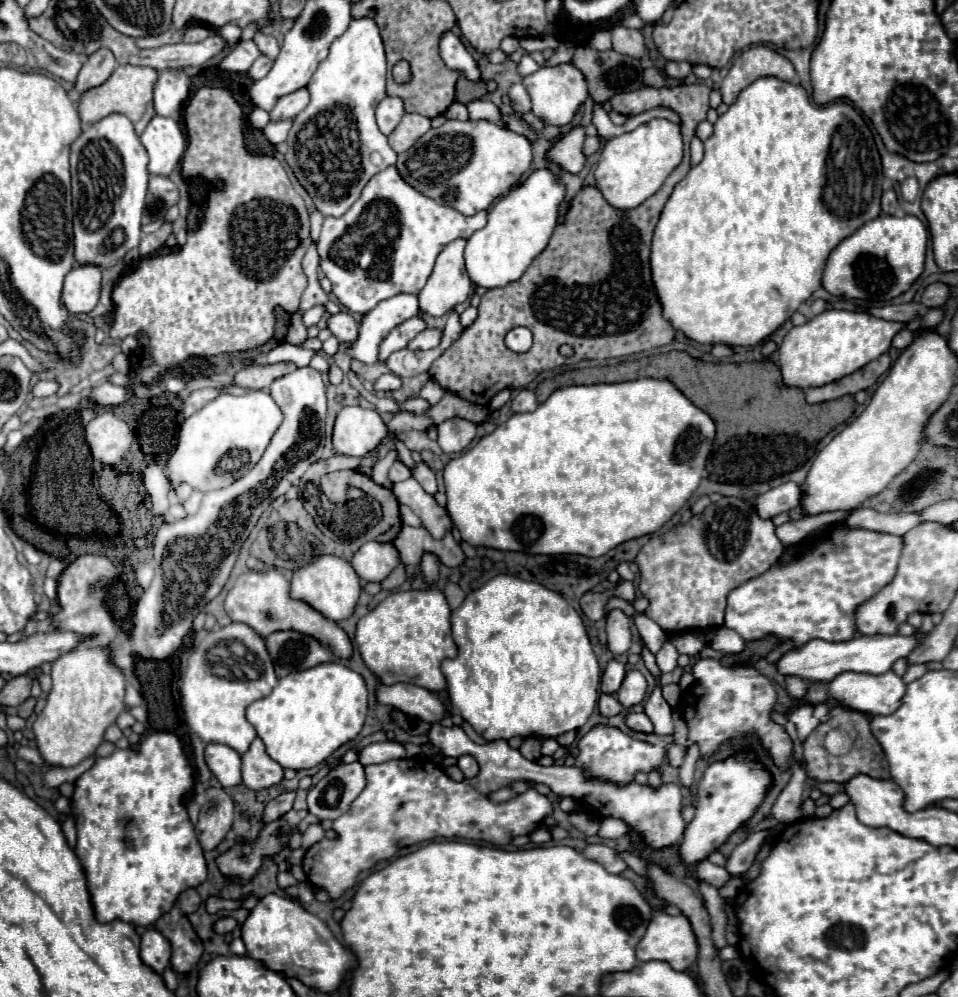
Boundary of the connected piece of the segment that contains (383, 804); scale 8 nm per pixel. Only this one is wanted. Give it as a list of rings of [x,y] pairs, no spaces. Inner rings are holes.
[[[422,758],[366,766],[366,778],[368,784],[362,794],[350,804],[346,814],[334,820],[334,830],[340,838],[322,838],[306,850],[302,860],[308,882],[314,888],[326,890],[332,900],[352,888],[360,872],[392,858],[400,848],[430,838],[468,838],[502,846],[516,836],[532,834],[542,826],[542,820],[554,812],[552,802],[534,788],[502,804],[494,804],[468,782],[454,782],[438,764]]]

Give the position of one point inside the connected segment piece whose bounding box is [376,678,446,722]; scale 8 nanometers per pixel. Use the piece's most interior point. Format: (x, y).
(411, 699)

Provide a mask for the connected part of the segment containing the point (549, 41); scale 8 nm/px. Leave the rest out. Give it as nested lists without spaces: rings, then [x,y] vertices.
[[[522,38],[520,46],[526,52],[534,52],[534,50],[546,50],[546,48],[558,48],[558,40],[556,38]]]

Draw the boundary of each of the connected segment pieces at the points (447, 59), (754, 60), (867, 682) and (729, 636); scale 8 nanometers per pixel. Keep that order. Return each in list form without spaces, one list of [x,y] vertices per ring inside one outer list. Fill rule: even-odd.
[[[446,32],[442,38],[440,38],[440,56],[444,60],[444,64],[450,68],[450,70],[456,70],[460,76],[464,76],[466,80],[480,80],[480,70],[478,70],[478,64],[476,60],[472,58],[472,54],[464,48],[462,40],[452,34],[452,32]]]
[[[752,46],[736,56],[726,78],[722,80],[720,94],[724,104],[732,104],[740,88],[746,88],[760,76],[780,76],[780,80],[792,82],[796,78],[796,70],[788,58],[774,52],[772,48]]]
[[[892,670],[886,674],[856,674],[844,672],[830,682],[830,696],[842,706],[868,716],[892,714],[902,704],[906,684]]]
[[[722,626],[716,630],[714,638],[708,642],[716,652],[720,654],[740,654],[744,650],[744,640],[740,638],[738,632],[732,632],[730,628]]]

